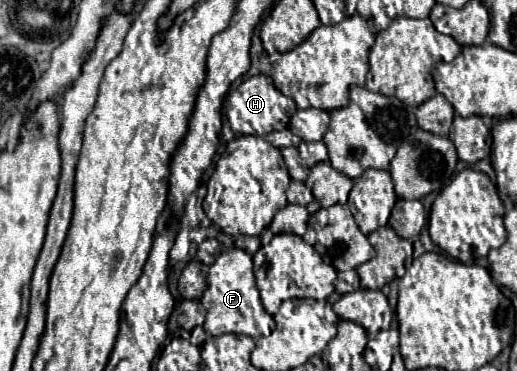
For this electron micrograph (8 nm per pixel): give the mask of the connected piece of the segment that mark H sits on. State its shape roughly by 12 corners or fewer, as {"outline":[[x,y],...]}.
{"outline":[[267,75],[228,95],[239,135],[285,129],[297,105]]}

